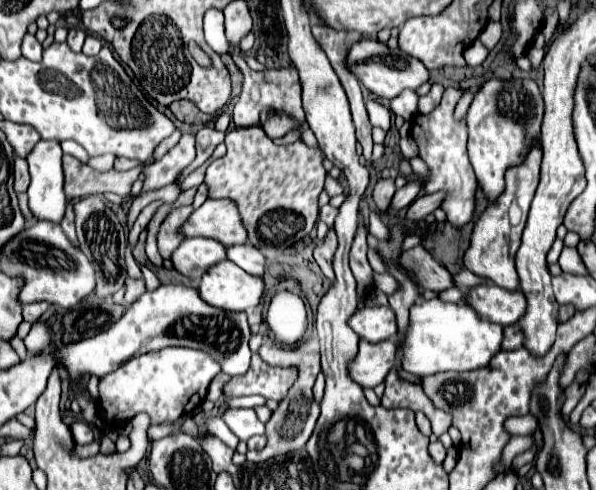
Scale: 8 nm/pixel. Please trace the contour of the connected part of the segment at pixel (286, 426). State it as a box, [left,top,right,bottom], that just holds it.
[251,342,321,462]

